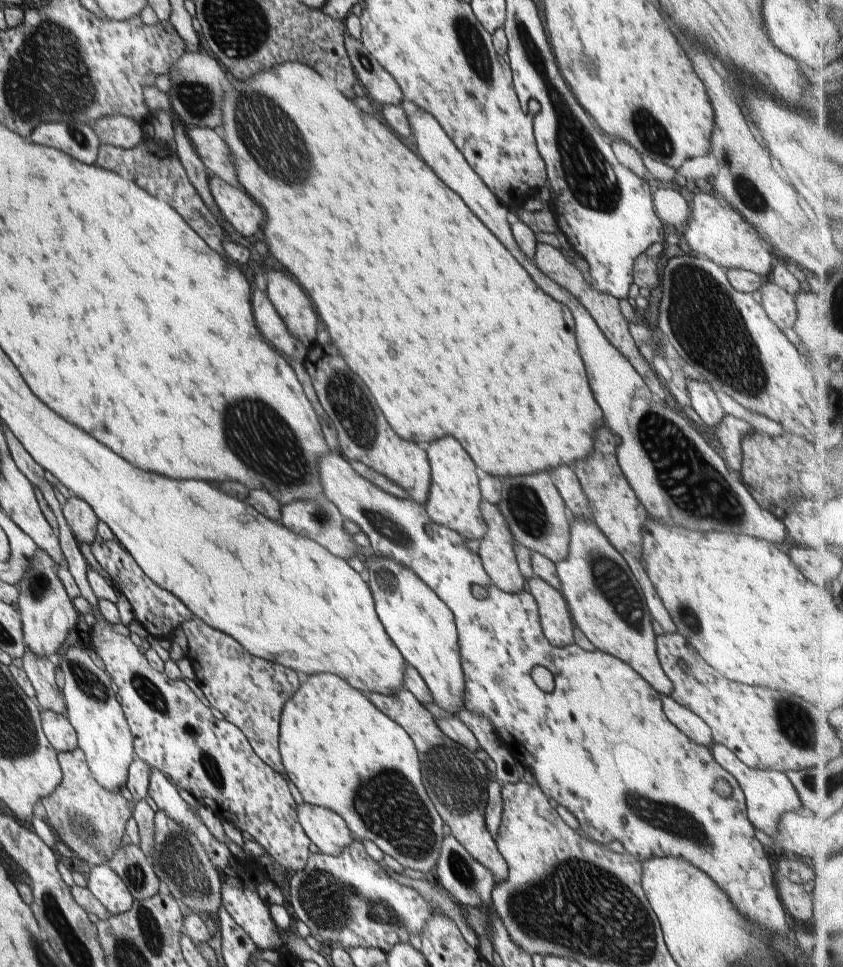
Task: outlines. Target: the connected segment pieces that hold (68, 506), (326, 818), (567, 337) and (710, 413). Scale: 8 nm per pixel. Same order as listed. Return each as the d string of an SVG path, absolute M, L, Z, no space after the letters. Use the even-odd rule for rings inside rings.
M72 497L62 506L62 510L77 542L91 545L95 541L99 521L94 509L85 500Z
M305 803L297 806L297 815L307 837L320 849L320 853L338 856L356 838L346 821L330 809Z
M287 62L258 73L247 81L236 82L234 86L233 84L227 83L225 87L223 126L218 132L220 132L222 138L226 141L227 146L230 147L231 155L234 155L235 170L239 183L247 194L263 208L266 214L266 220L263 222L262 231L264 236L266 236L268 246L270 246L270 254L272 254L276 260L280 260L280 264L282 264L292 276L296 276L296 280L302 284L301 287L312 301L317 315L320 316L320 320L326 324L332 342L336 344L336 348L340 350L340 354L342 354L344 360L348 362L348 366L350 366L350 368L366 382L366 386L372 390L372 396L378 400L378 406L382 408L382 412L384 412L384 416L386 416L386 420L390 422L390 426L394 429L394 432L403 439L414 441L423 447L442 437L454 437L471 456L471 459L475 462L480 473L486 475L491 474L502 479L504 477L533 475L536 473L543 473L544 471L550 472L562 465L572 466L572 464L583 461L589 457L594 450L595 432L604 424L603 412L594 398L587 377L585 364L582 360L575 335L575 322L571 310L565 304L554 300L554 298L539 288L528 272L526 272L526 269L516 258L514 258L514 256L512 256L512 254L510 254L510 252L508 252L508 249L498 238L496 238L496 236L494 236L494 234L492 234L492 231L466 206L466 203L450 187L447 187L446 184L436 176L436 173L420 158L420 156L412 152L408 146L405 146L388 125L384 125L376 116L362 112L362 110L353 102L350 102L348 98L344 98L342 92L338 92L334 80L322 77L319 72L316 72L316 70L308 65ZM286 114L292 118L294 124L290 122L290 118L288 118ZM276 122L282 122L282 128L286 128L286 138L284 138L284 134L280 134L280 130L276 130ZM252 150L256 150L256 156L254 156L256 160L250 156ZM256 162L258 162L270 176L268 176Z
M688 378L686 384L692 408L704 424L715 427L728 415L717 397L717 392L708 381L701 382Z

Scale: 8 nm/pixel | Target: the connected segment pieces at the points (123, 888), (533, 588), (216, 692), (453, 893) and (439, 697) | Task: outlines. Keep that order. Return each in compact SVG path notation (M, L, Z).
M108 864L91 866L85 877L90 892L111 915L128 912L133 907L135 898L130 889Z
M540 577L527 579L526 590L536 599L543 634L555 647L576 645L574 624L564 595Z
M194 616L183 622L189 644L187 658L194 666L196 682L208 698L210 706L220 710L228 722L242 730L254 752L278 774L286 772L279 751L279 724L283 706L301 685L291 668L252 656L230 635L208 626Z
M452 834L444 837L433 875L435 881L459 906L482 908L483 904L490 904L493 901L491 892L496 884L493 872L480 864Z
M365 552L368 584L382 626L407 660L407 664L422 676L435 700L434 704L457 714L464 708L465 678L452 611L415 572L397 560L378 556L374 552Z

